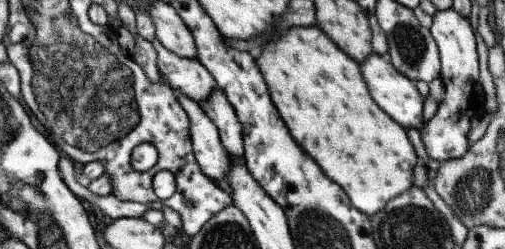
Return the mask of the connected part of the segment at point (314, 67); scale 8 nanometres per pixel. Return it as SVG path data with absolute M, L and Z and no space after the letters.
M290 27L290 31L280 39L264 43L254 61L264 78L270 101L292 139L316 162L328 179L344 190L352 207L370 217L380 211L389 199L412 186L412 168L417 157L406 138L406 129L372 103L360 77L358 62L346 57L320 28Z

